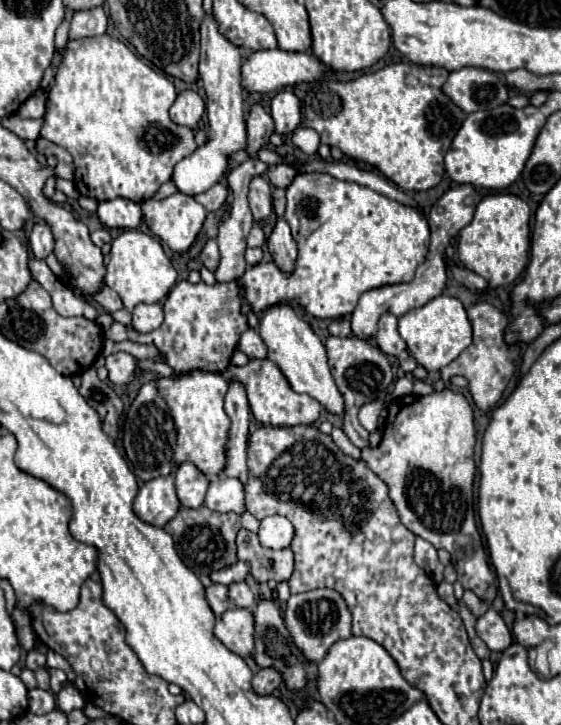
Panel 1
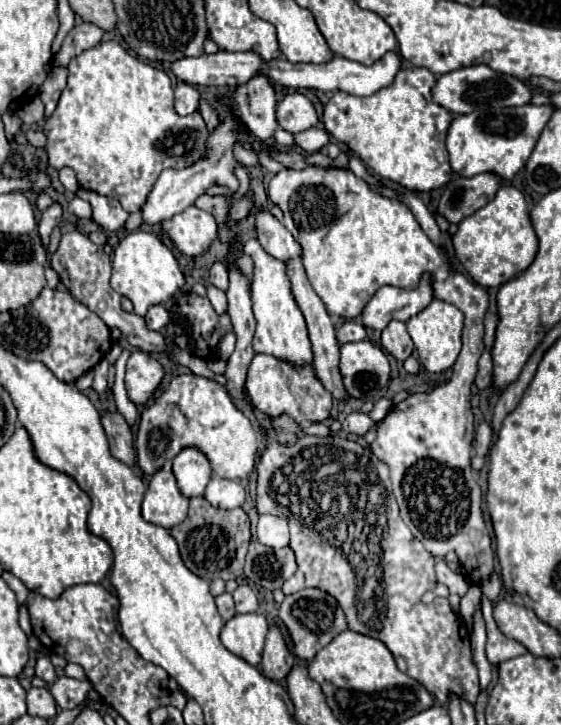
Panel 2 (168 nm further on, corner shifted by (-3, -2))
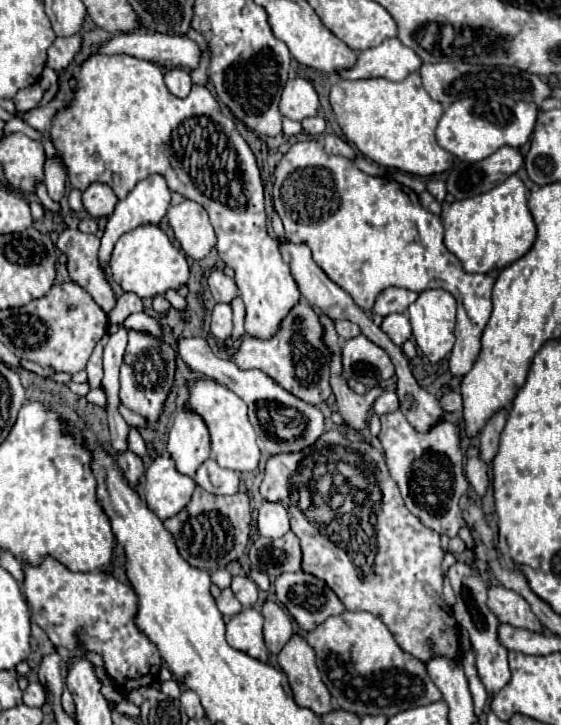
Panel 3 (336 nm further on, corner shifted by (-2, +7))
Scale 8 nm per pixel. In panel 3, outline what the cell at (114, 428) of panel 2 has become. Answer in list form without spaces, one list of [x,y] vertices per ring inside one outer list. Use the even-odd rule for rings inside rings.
[[[126,450],[126,452],[118,452],[118,454],[116,454],[116,460],[118,460],[118,466],[122,468],[126,480],[128,480],[132,486],[138,486],[140,476],[144,474],[142,458],[136,456],[132,450]]]

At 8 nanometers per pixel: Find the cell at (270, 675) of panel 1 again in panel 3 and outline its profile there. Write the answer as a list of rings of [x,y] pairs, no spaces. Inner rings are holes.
[[[264,602],[262,606],[264,616],[264,642],[270,654],[280,654],[280,650],[292,638],[292,622],[290,616],[274,602]]]

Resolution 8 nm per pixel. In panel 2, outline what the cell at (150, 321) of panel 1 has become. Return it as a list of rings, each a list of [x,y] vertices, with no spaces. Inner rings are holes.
[[[153,305],[147,315],[145,315],[145,321],[147,321],[147,327],[153,329],[153,331],[161,331],[163,327],[167,327],[171,323],[171,315],[169,311],[163,307],[163,305]]]

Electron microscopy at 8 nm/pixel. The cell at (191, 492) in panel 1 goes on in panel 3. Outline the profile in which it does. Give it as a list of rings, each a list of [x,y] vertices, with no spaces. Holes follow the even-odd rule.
[[[186,408],[176,412],[174,426],[170,428],[168,452],[176,462],[176,470],[194,478],[200,464],[210,458],[210,434],[200,416],[186,412]]]

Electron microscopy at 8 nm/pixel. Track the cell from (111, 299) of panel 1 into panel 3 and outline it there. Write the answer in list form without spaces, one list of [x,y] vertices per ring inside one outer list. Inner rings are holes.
[[[124,292],[122,296],[118,296],[118,304],[116,308],[108,314],[108,320],[110,324],[118,324],[118,322],[124,322],[124,318],[132,312],[140,312],[142,310],[142,300],[136,296],[136,294],[128,294]]]

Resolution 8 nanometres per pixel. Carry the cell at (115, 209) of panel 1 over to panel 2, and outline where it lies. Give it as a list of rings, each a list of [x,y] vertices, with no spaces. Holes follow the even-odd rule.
[[[79,189],[77,197],[81,197],[81,199],[91,203],[93,221],[101,229],[105,229],[105,231],[119,231],[119,229],[123,229],[123,225],[125,225],[129,215],[123,211],[119,201],[115,201],[111,197],[103,197],[99,193],[91,193],[87,189]]]

